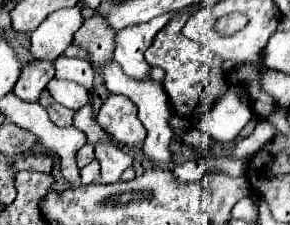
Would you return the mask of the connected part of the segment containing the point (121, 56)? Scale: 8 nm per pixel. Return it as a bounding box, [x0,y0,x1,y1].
[113,16,171,78]

